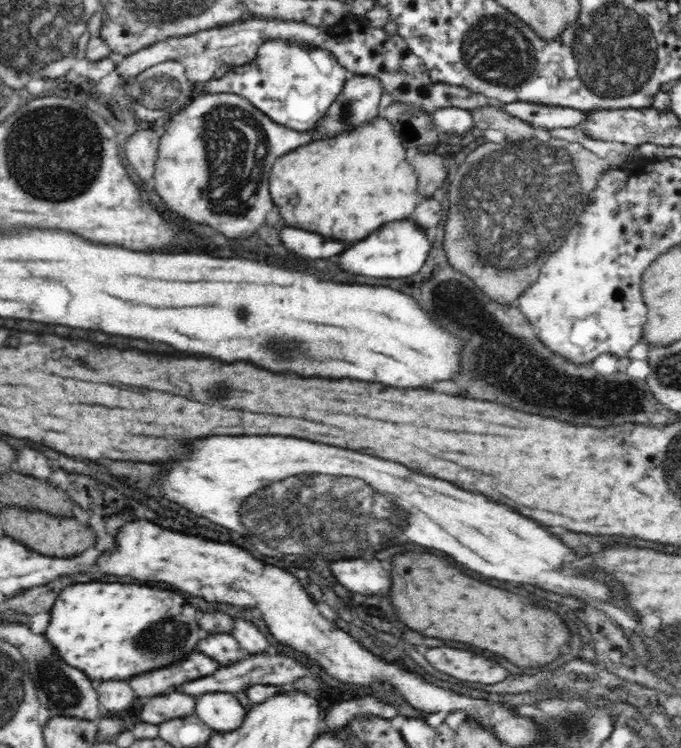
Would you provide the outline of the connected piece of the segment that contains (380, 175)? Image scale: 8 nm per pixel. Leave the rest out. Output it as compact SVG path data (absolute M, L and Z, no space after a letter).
M382 115L364 122L362 126L342 136L310 142L302 148L296 148L294 152L276 160L270 174L272 200L278 206L280 216L290 226L318 232L326 238L348 242L366 238L370 232L378 230L386 222L410 218L420 202L418 198L422 198L418 196L416 188L418 188L416 174L412 166L406 162L406 150L402 146L400 134Z

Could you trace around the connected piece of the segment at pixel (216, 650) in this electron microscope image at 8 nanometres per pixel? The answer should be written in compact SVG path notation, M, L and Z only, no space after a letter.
M228 632L208 633L204 640L198 642L198 650L202 654L208 654L222 667L230 666L230 664L234 664L248 655L248 652Z

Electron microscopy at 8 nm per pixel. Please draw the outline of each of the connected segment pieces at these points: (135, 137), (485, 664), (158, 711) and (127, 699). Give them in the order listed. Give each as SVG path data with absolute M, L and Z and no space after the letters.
M138 130L126 140L126 160L142 182L154 176L159 140L160 136L152 130Z
M430 648L426 652L426 660L440 672L450 674L458 680L466 682L482 682L482 684L496 684L508 676L508 670L496 662L490 662L474 652L458 650L458 648Z
M172 692L168 696L156 696L142 706L140 718L150 724L160 724L172 718L182 718L194 714L196 698L182 692Z
M122 680L100 682L97 695L104 714L111 716L116 716L117 712L122 712L126 708L130 709L134 700L132 688L128 686L128 682L122 682Z

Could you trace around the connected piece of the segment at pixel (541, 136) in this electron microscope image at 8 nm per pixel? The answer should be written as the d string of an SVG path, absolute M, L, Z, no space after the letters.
M482 106L470 110L470 113L474 126L484 130L483 135L488 142L503 144L506 140L520 141L536 137L539 141L546 141L552 138L550 130L524 122L501 107Z

